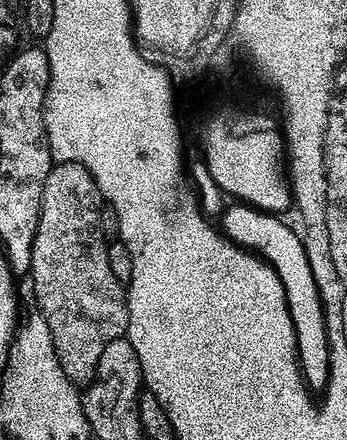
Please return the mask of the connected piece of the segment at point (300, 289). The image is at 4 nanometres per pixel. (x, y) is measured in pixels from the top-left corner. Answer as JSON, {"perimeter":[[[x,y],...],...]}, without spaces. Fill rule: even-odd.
{"perimeter":[[[241,202],[233,205],[222,216],[221,231],[234,244],[247,248],[255,256],[262,257],[266,261],[272,274],[274,291],[285,306],[288,319],[292,322],[292,334],[298,344],[298,366],[302,369],[302,378],[306,382],[307,389],[321,389],[324,381],[330,377],[330,337],[326,330],[326,314],[322,311],[322,300],[318,297],[318,287],[314,281],[314,275],[310,269],[310,257],[306,254],[306,246],[301,235],[298,236],[277,215],[268,212],[259,212],[258,209],[250,207],[249,204]]]}

